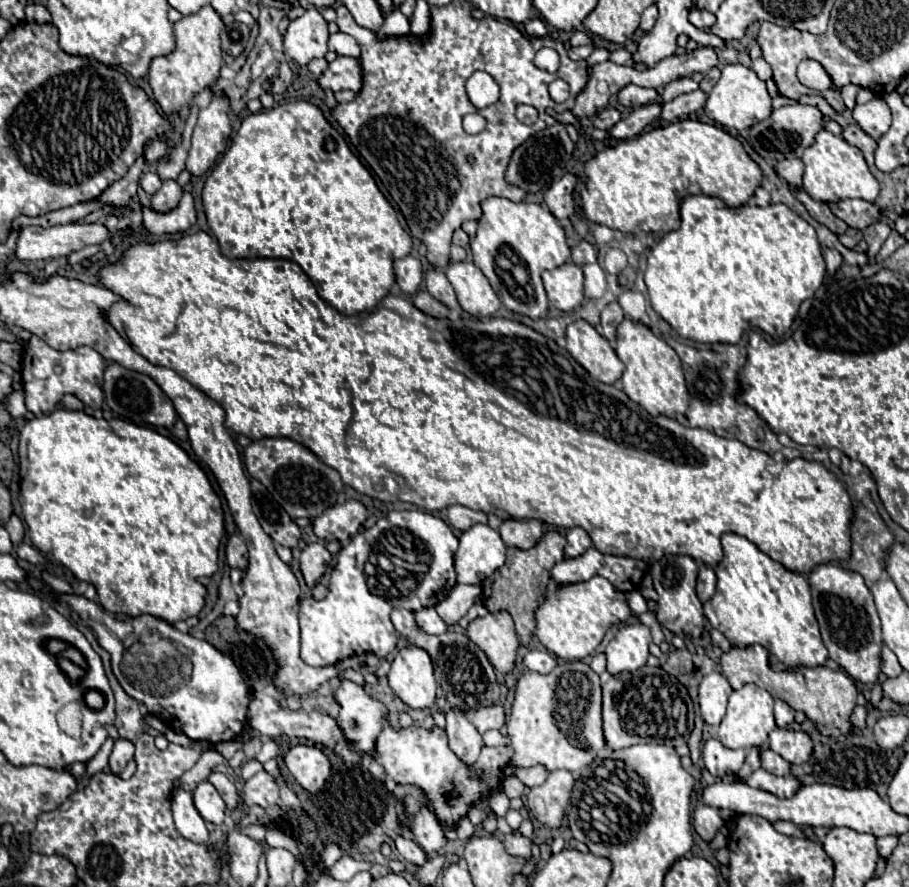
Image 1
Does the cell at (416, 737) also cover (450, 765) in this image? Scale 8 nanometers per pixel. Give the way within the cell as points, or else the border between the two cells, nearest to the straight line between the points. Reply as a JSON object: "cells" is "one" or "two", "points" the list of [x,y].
{"cells":"one","points":[[417,758]]}

